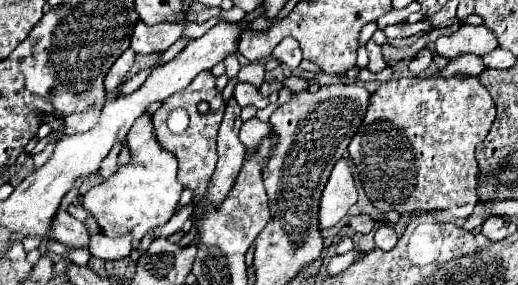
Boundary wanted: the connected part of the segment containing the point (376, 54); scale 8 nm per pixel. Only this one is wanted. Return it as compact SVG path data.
M369 41L369 43L367 43L367 49L369 49L369 69L373 69L373 73L383 71L387 65L385 65L385 61L383 61L381 47L379 47L375 41Z

